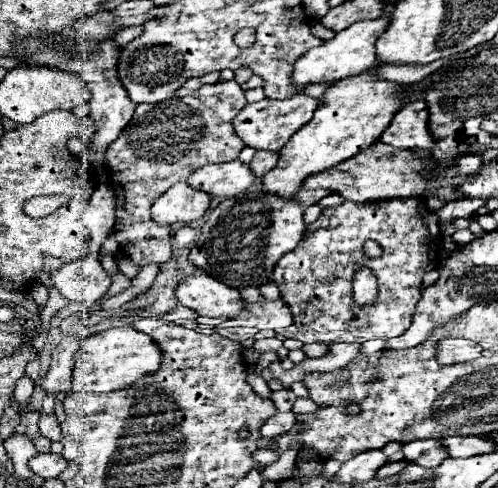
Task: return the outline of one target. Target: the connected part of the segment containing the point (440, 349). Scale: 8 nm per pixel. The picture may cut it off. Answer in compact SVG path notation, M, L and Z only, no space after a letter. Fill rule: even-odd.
M444 338L436 346L436 360L442 366L468 362L468 358L478 358L482 346L468 338Z

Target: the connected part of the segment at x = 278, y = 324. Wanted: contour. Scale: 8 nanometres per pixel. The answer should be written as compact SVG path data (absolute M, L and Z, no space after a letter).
M262 300L256 304L246 304L244 310L224 322L224 326L250 326L256 330L280 330L290 326L290 310L282 300Z

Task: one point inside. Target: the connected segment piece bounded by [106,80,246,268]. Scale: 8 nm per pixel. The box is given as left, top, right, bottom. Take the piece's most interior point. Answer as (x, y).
(165, 142)

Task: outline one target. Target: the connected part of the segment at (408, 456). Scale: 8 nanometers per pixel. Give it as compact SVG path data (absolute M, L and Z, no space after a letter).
M434 438L404 444L402 454L404 454L406 462L418 464L418 466L424 466L424 468L434 468L446 458L446 452L442 450L440 440L434 440Z

